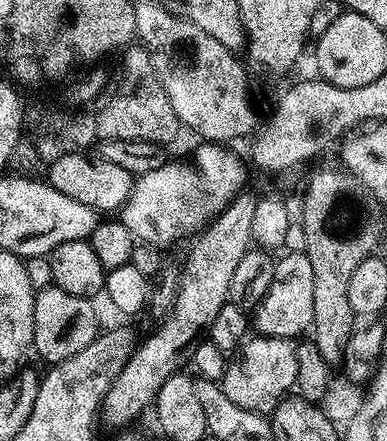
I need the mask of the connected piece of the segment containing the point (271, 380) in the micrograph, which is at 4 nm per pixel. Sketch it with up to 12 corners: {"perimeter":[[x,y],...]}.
{"perimeter":[[255,335],[223,370],[223,393],[270,415],[295,389],[296,342]]}

